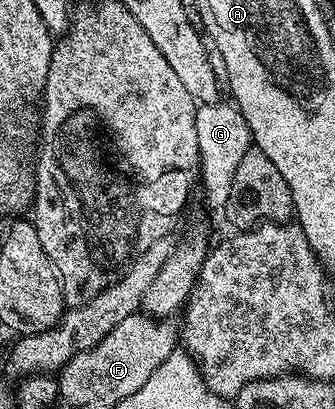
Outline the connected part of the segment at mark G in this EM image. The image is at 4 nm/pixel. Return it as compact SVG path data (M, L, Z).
M231 102L198 105L195 121L199 151L197 180L201 186L203 183L203 200L209 207L223 210L229 202L229 186L233 186L233 174L237 171L237 165L253 146L249 122L245 122L241 110Z

